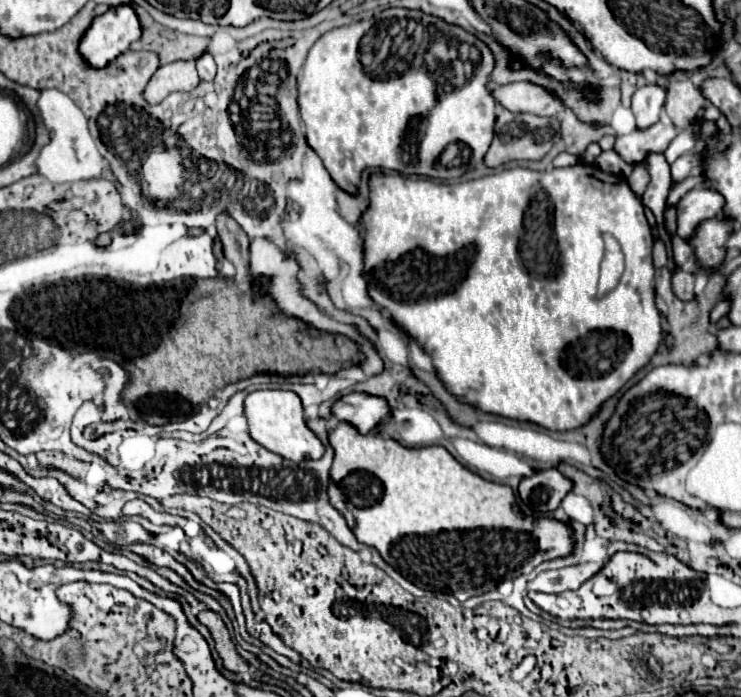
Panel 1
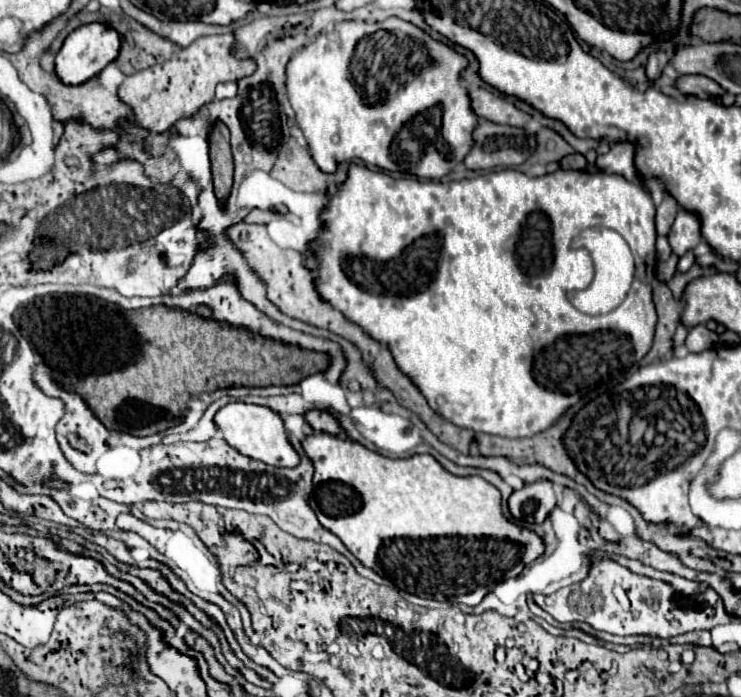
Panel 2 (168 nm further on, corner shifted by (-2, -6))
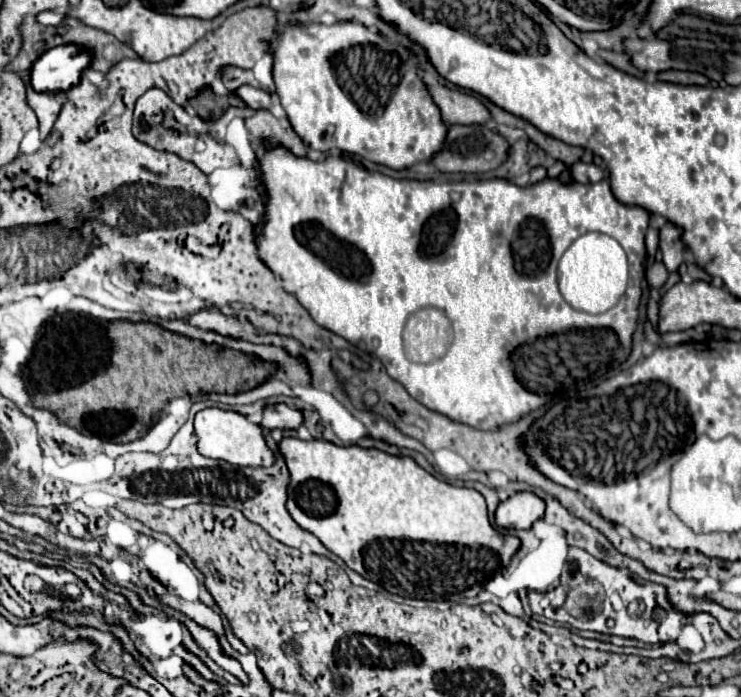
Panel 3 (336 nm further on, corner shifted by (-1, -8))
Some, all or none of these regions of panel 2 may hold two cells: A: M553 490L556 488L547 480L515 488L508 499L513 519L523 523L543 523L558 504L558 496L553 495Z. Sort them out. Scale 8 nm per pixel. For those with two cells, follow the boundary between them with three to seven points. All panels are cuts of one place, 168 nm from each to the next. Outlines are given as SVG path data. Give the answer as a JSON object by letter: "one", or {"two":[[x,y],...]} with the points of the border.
{"A":"one"}

